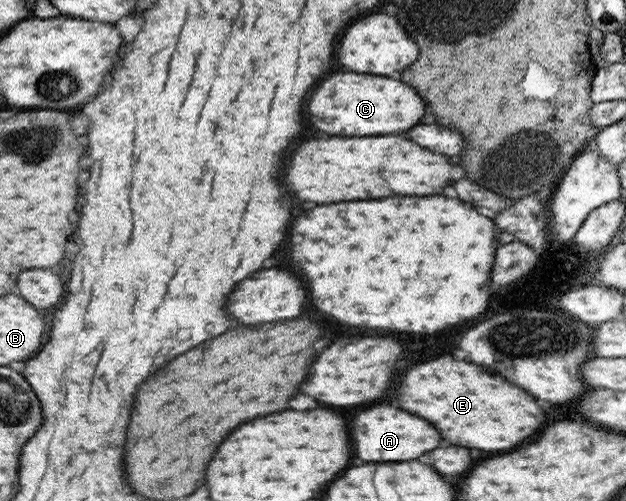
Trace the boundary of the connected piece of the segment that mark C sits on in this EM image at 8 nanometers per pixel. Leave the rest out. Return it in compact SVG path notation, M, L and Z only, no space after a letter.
M338 72L320 82L308 102L310 122L330 136L384 136L406 132L420 122L426 104L408 84L386 76L366 76L356 72Z

